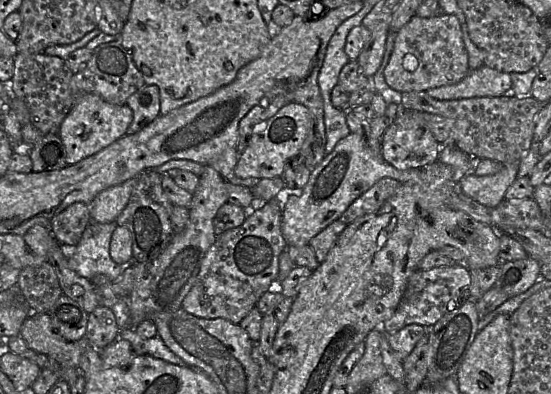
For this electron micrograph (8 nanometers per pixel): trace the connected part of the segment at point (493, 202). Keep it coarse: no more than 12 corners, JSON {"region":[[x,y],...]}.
{"region":[[518,162],[493,175],[470,173],[459,184],[465,195],[495,208],[518,178]]}

